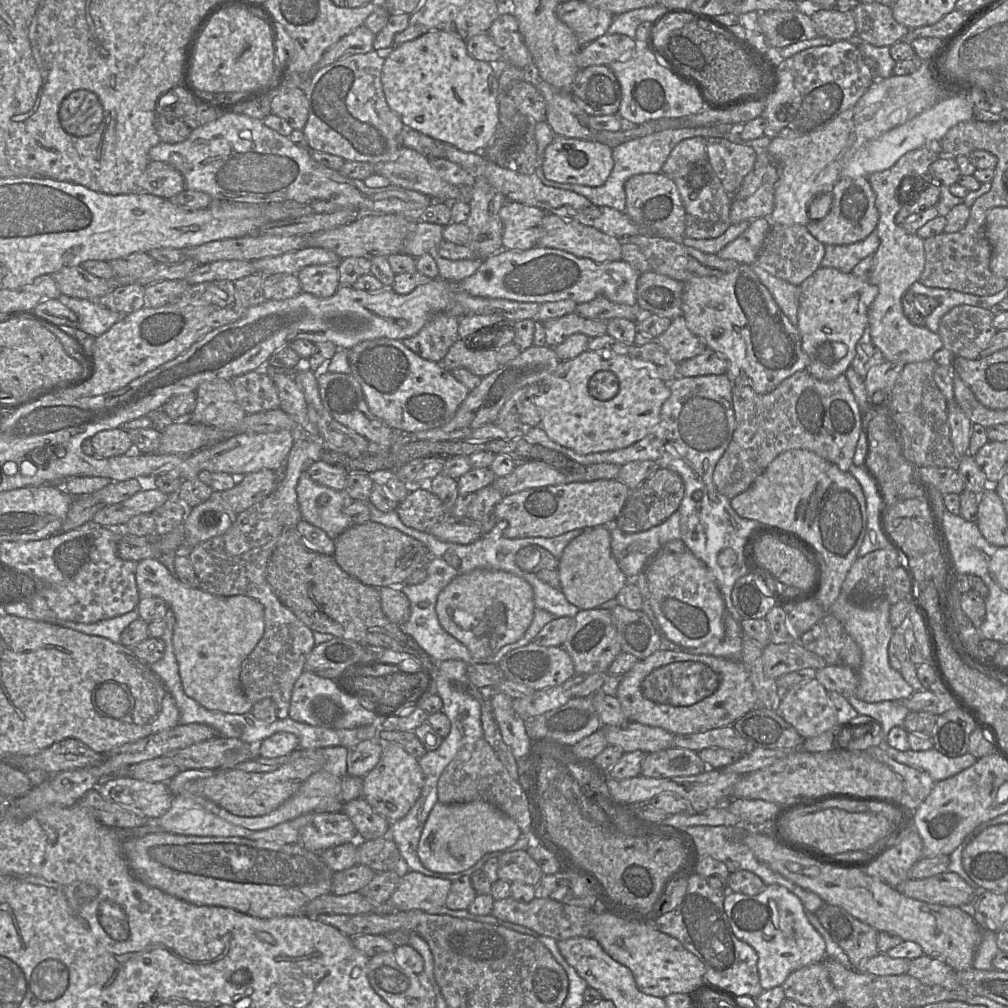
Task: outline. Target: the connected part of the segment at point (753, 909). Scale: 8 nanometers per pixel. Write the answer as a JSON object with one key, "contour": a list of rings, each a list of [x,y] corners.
{"contour":[[[778,884],[767,885],[760,894],[753,896],[728,891],[723,904],[734,935],[749,944],[758,955],[757,969],[763,991],[781,986],[793,971],[816,962],[822,962],[826,957],[826,945],[823,937],[808,921],[806,910],[800,899],[786,887]]]}

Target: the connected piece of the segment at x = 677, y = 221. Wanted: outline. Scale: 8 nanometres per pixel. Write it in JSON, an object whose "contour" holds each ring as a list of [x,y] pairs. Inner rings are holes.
{"contour":[[[658,173],[637,174],[624,184],[626,215],[648,234],[657,235],[676,242],[685,238],[685,208],[673,179]]]}

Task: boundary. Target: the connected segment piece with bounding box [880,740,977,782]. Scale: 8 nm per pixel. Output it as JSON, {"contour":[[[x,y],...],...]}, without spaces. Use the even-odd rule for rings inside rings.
{"contour":[[[884,740],[880,746],[896,761],[926,771],[935,782],[952,777],[977,761],[977,758],[969,752],[961,756],[949,757],[934,747],[925,751],[914,751],[912,749],[900,751],[891,747]]]}

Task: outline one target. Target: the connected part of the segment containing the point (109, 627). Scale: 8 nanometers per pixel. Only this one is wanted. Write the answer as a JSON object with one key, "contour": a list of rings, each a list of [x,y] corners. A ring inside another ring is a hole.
{"contour":[[[134,609],[128,613],[120,616],[116,616],[110,619],[100,620],[95,623],[84,624],[72,621],[62,620],[56,622],[61,626],[77,630],[89,635],[96,635],[105,637],[114,643],[121,642],[121,634],[123,630],[134,620],[139,618],[137,609]]]}

